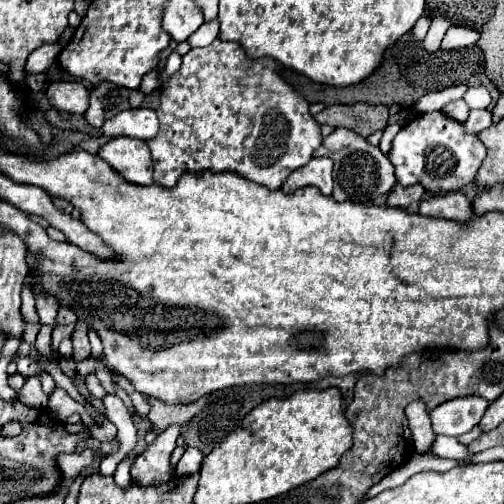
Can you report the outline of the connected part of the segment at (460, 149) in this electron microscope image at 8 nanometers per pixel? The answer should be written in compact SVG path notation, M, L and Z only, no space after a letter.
M442 111L424 113L410 119L410 123L402 127L400 133L394 137L392 149L388 153L388 159L396 169L396 179L400 185L410 187L420 183L432 195L452 193L472 183L484 157L484 143L476 135L466 133L460 121L450 119Z

